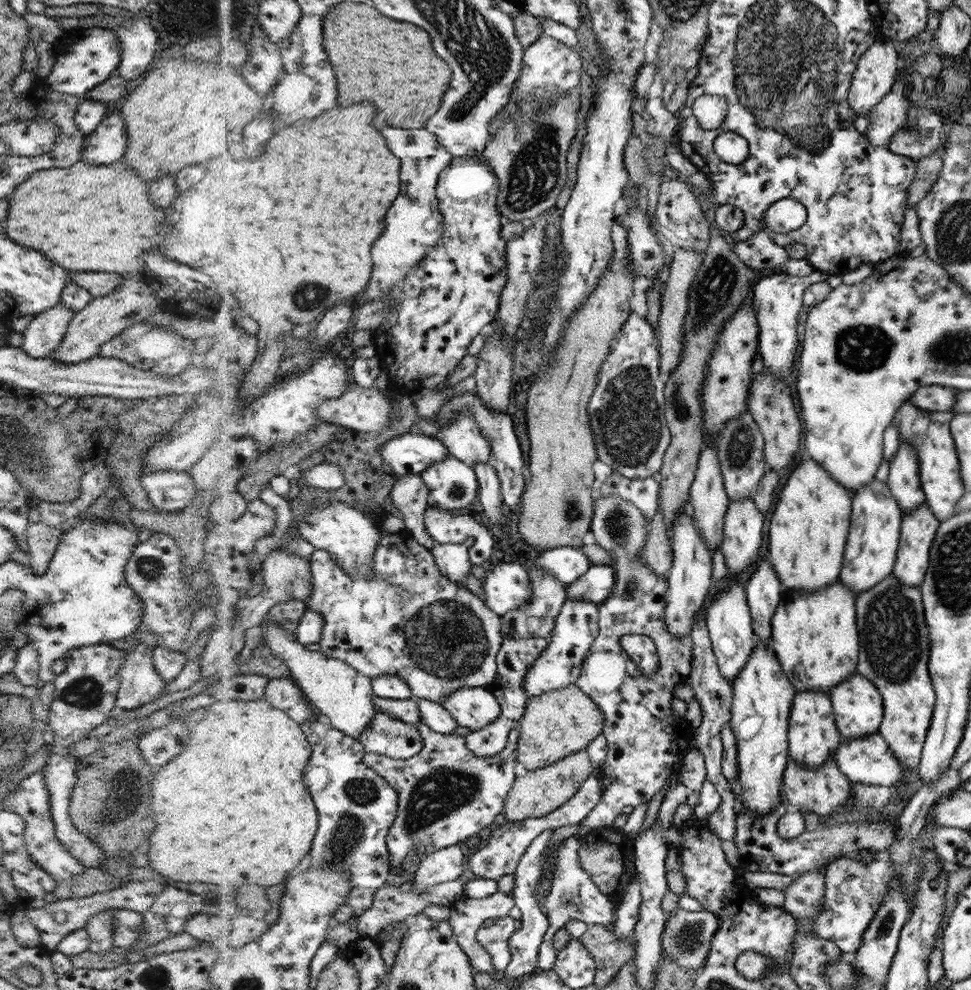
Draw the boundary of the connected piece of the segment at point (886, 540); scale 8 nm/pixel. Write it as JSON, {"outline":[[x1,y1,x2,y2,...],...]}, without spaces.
{"outline":[[871,480,853,495,855,500,852,507,851,534,848,535,840,580,859,595,870,592,894,571,899,540,902,538,904,514,886,481]]}

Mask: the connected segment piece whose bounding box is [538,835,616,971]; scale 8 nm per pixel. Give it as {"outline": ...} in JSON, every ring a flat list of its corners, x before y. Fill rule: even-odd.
{"outline":[[574,835,566,838,553,850,551,867,554,877,550,880,550,892,540,904,550,924,539,948,538,969,542,971,555,967,558,952,553,944,553,938,556,931,564,927,569,920,580,920,587,925,603,924,604,926,616,922,616,903,612,903,609,897,600,891,600,888,591,880,590,874,584,872,582,868,579,857,579,850,583,844,582,837]]}

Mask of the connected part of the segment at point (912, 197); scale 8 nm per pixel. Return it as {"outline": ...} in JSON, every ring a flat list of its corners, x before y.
{"outline":[[944,143,934,154,930,154,928,158,924,158,917,162,916,175,914,175,914,183,908,188,907,208,916,205,919,200,922,200,932,185,938,181,940,173,943,169,942,155,944,155]]}

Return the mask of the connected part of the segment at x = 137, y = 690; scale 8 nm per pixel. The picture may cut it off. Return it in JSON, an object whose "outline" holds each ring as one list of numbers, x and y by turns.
{"outline":[[139,643,133,650,126,650,122,663,121,681,115,702,116,708,132,710,152,702,163,694,167,683,155,670,153,646]]}

